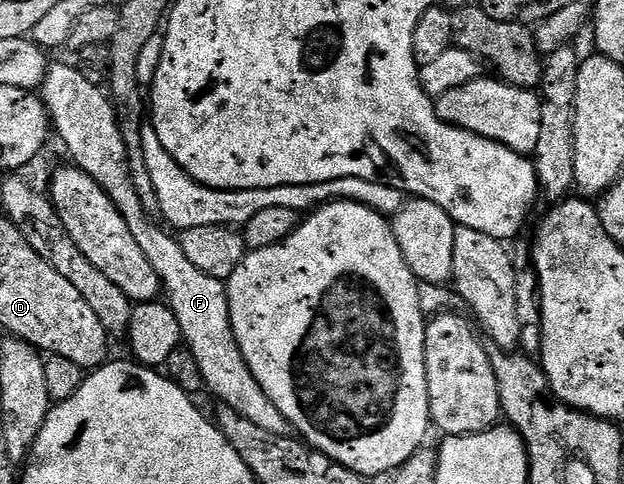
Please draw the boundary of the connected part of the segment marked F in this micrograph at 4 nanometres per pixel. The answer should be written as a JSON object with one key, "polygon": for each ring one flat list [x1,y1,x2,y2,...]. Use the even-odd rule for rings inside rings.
{"polygon":[[52,63,43,81,41,99,47,108,54,135,63,139,71,155,70,163,89,174,89,178,93,178,93,182,97,182,97,186,109,194,113,206,117,206,121,218,125,218,125,226,129,226,137,246,141,246,145,258,149,258,149,266,157,270,165,303,173,310,173,314,177,314,177,326,181,326,183,344,191,351,193,358,197,358,204,389,208,393,211,391,222,407,237,410,241,418,249,418,249,422,254,422,261,430,269,434,291,436,293,429,290,422,285,414,281,414,281,410,277,410,277,406,273,406,273,402,269,402,241,354,233,334,233,322,229,318,226,283,209,278,209,274,197,270,197,266,189,262,185,250,181,250,178,239,170,231,162,232,157,226,159,224,141,206,129,176,125,142,111,96,100,85,89,82,89,78,85,78,85,74,81,74,74,63]]}

